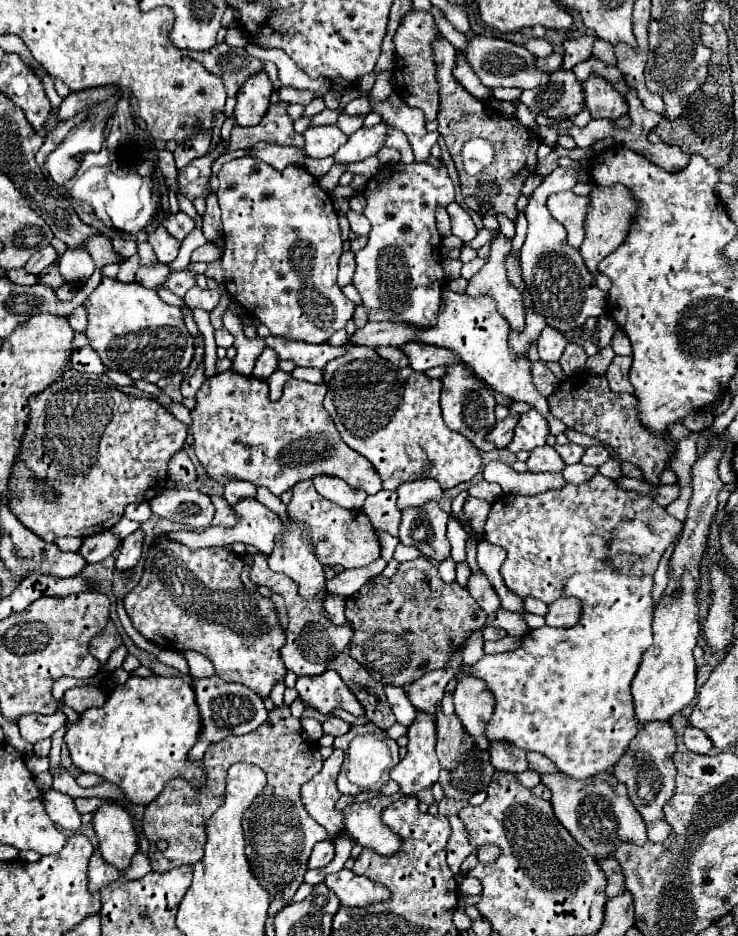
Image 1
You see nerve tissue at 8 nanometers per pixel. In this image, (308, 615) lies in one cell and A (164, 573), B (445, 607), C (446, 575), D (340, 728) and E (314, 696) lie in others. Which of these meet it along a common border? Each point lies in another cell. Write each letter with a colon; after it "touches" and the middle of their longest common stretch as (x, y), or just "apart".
A: touches (279, 651)
B: touches (351, 637)
C: apart
D: apart
E: touches (312, 676)

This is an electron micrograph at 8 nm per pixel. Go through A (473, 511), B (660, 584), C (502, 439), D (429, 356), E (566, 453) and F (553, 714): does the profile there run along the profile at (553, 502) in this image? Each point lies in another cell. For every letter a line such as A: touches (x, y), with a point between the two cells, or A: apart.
A: touches (485, 520)
B: touches (659, 560)
C: apart
D: apart
E: apart
F: touches (610, 552)

